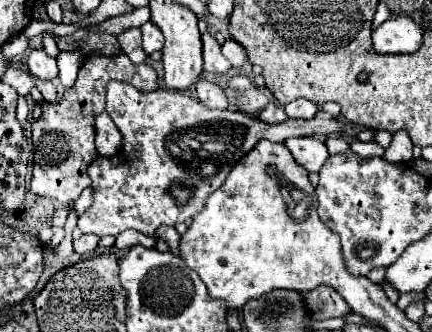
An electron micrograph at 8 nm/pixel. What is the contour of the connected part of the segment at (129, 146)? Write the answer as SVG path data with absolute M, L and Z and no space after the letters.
M110 82L106 86L106 112L118 126L124 136L124 146L118 154L106 158L98 156L88 174L94 186L94 202L92 206L80 216L78 228L82 232L92 232L102 236L116 236L126 228L134 228L142 234L154 236L160 224L178 224L190 222L194 214L204 208L206 198L218 190L234 164L248 154L258 140L266 138L272 142L284 142L292 136L318 136L318 134L332 134L344 128L342 120L332 118L326 112L318 112L312 120L292 120L288 118L282 124L266 124L260 120L250 118L244 112L230 112L230 110L212 110L204 106L200 100L192 98L184 92L174 90L156 90L156 92L140 92L130 84L124 82Z

